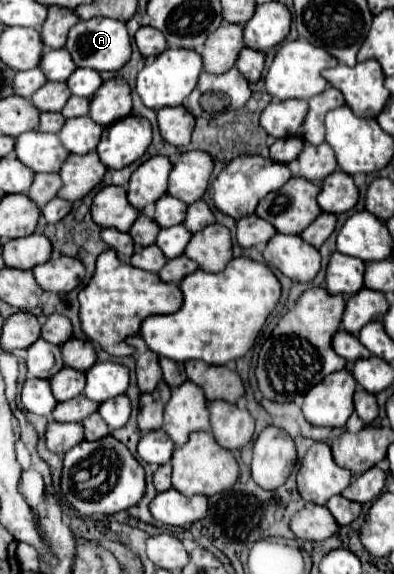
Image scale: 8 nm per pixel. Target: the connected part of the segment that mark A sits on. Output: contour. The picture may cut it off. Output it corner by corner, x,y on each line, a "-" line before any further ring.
92,18
92,20
80,20
68,34
66,50
72,54
72,60
80,68
92,68
92,70
120,70
132,54
130,48
130,36
126,32
126,24
114,18

